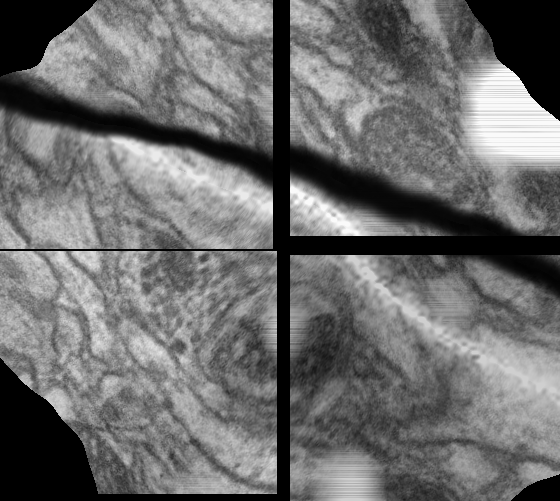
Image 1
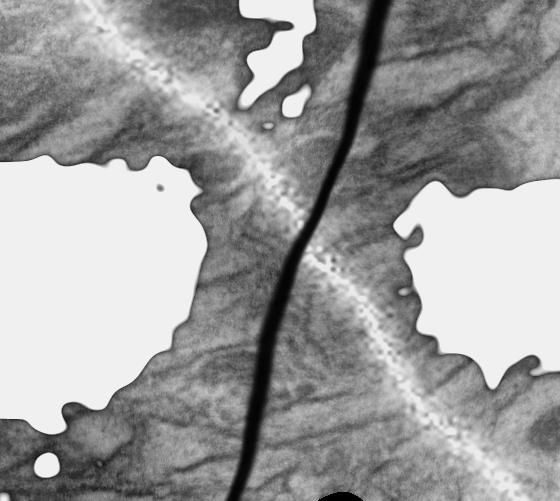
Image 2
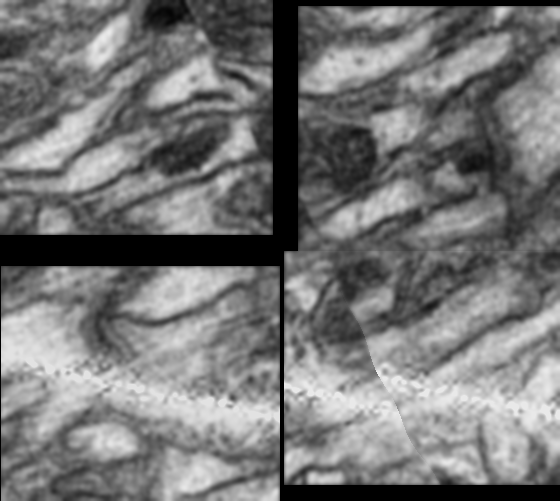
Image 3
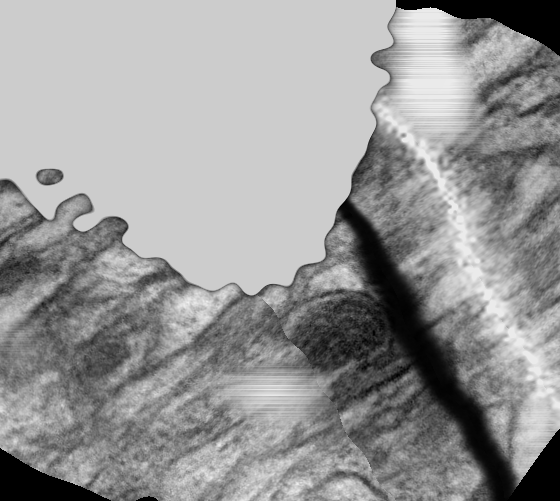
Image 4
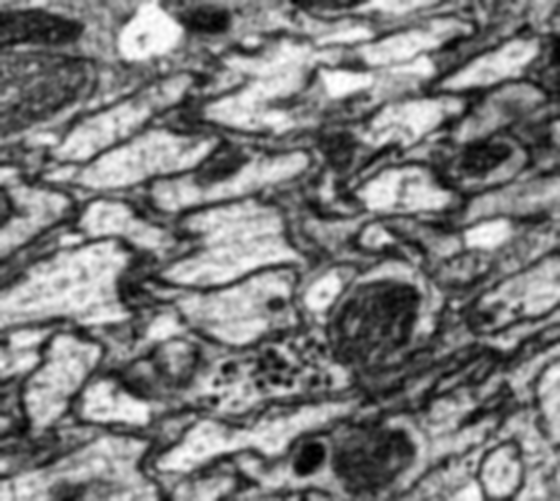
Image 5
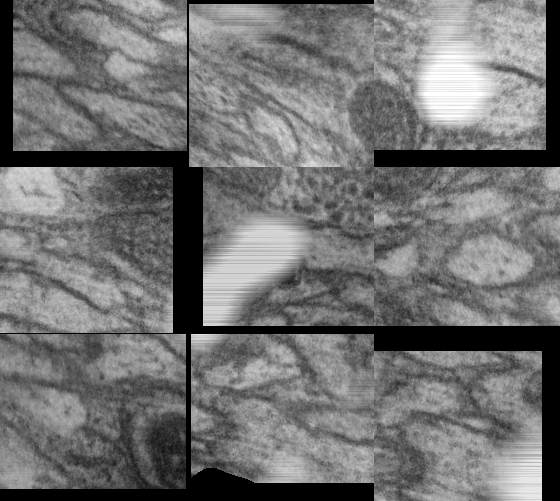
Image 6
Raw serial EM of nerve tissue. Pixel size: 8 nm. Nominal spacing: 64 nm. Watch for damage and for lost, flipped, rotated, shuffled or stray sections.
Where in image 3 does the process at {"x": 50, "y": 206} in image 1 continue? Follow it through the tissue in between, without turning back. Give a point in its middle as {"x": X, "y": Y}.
{"x": 183, "y": 477}

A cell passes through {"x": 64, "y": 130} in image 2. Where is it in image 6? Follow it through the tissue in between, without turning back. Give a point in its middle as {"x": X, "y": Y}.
{"x": 76, "y": 275}

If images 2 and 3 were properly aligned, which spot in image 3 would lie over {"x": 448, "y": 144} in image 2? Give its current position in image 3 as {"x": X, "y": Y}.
{"x": 457, "y": 135}

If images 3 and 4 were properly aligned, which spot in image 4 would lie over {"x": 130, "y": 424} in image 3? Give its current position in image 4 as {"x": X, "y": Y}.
{"x": 517, "y": 189}

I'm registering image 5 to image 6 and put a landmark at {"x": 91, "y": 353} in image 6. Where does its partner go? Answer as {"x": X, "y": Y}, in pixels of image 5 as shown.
{"x": 455, "y": 187}

